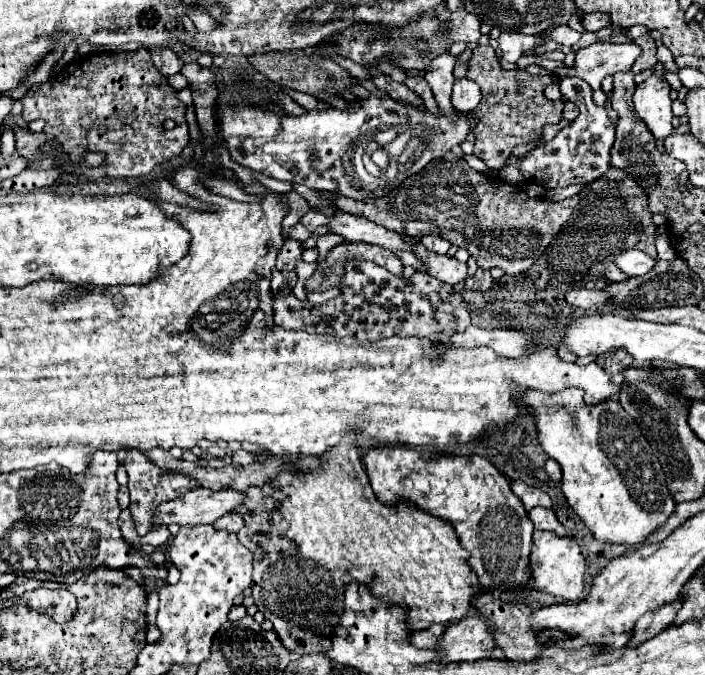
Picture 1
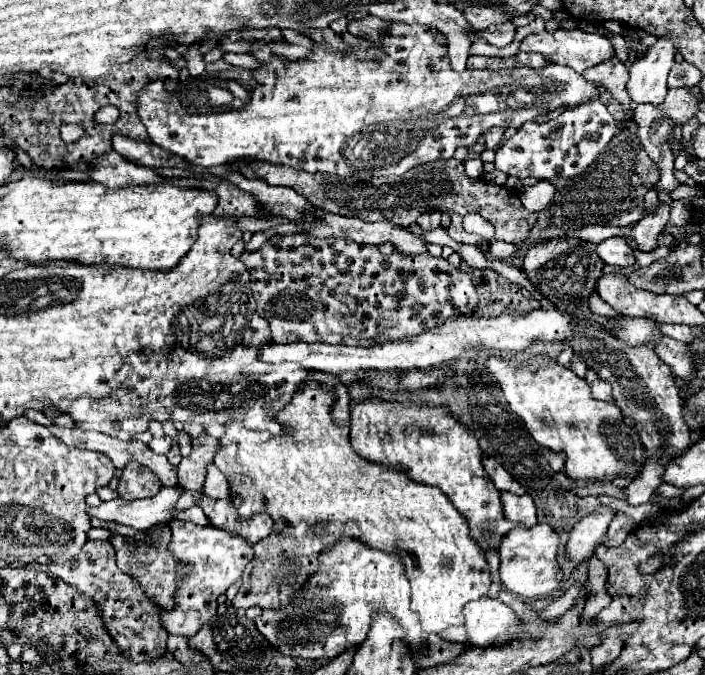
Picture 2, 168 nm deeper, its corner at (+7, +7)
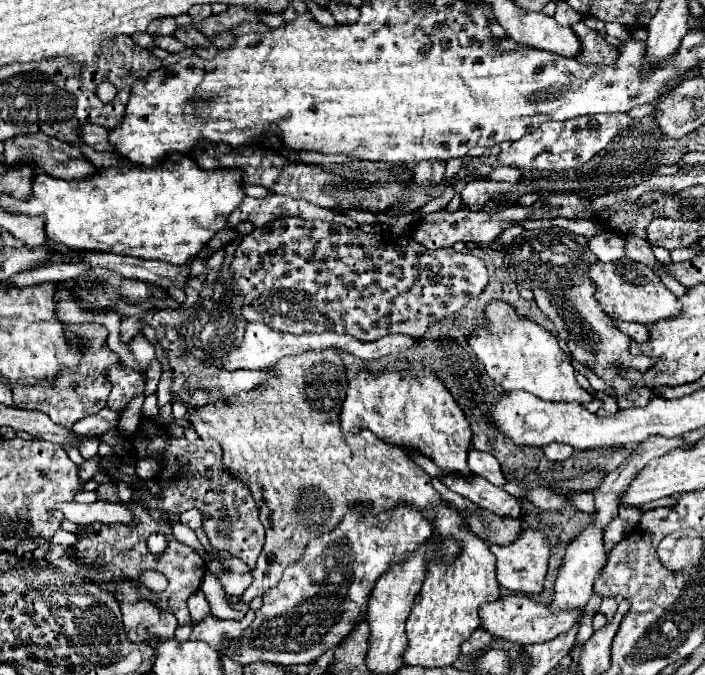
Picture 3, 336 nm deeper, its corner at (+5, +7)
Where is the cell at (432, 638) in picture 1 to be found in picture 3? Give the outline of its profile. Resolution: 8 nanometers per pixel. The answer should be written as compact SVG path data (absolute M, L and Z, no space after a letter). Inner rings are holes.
M478 629L472 633L472 637L468 641L464 641L462 655L474 655L478 651L484 651L490 647L492 641L494 641L494 637L490 637L490 633L484 633L484 629Z

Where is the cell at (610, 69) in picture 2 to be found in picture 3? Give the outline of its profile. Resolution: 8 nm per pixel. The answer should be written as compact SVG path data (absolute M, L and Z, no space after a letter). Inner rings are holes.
M582 21L572 25L576 37L580 37L580 63L614 63L616 61L616 47L608 45L598 31L588 29Z

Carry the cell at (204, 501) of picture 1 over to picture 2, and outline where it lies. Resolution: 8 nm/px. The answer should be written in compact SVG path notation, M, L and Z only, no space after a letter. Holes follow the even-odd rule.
M162 487L160 493L150 499L126 501L116 497L102 503L100 507L88 507L86 511L90 517L98 517L102 521L114 521L146 531L154 525L166 525L174 517L174 505L182 491L182 487Z

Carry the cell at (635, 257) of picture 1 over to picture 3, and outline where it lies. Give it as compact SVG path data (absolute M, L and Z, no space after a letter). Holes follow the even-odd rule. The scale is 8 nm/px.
M598 233L588 239L588 247L604 263L624 257L624 237L622 235Z

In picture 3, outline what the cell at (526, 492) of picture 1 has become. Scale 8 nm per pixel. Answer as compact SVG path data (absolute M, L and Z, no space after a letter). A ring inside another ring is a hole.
M470 449L470 451L468 451L468 467L470 467L472 473L478 473L478 475L482 475L484 479L488 479L492 485L502 487L502 485L506 483L504 475L502 475L502 471L500 471L500 463L498 463L496 457L492 457L490 453Z

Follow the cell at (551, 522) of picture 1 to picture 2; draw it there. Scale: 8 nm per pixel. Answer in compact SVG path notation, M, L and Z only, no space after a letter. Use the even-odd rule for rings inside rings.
M502 493L502 505L504 515L512 523L522 523L526 527L534 527L536 521L536 505L530 495L514 495L514 493Z

